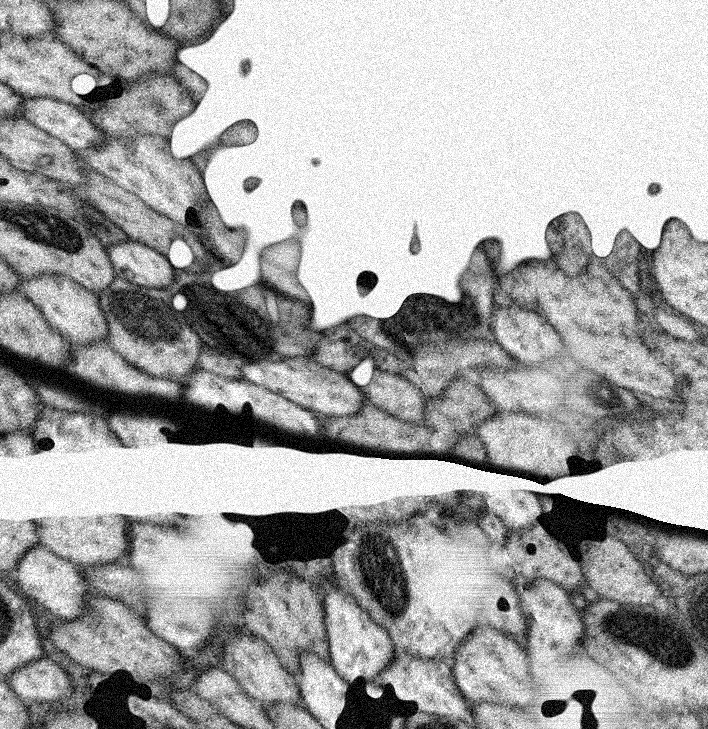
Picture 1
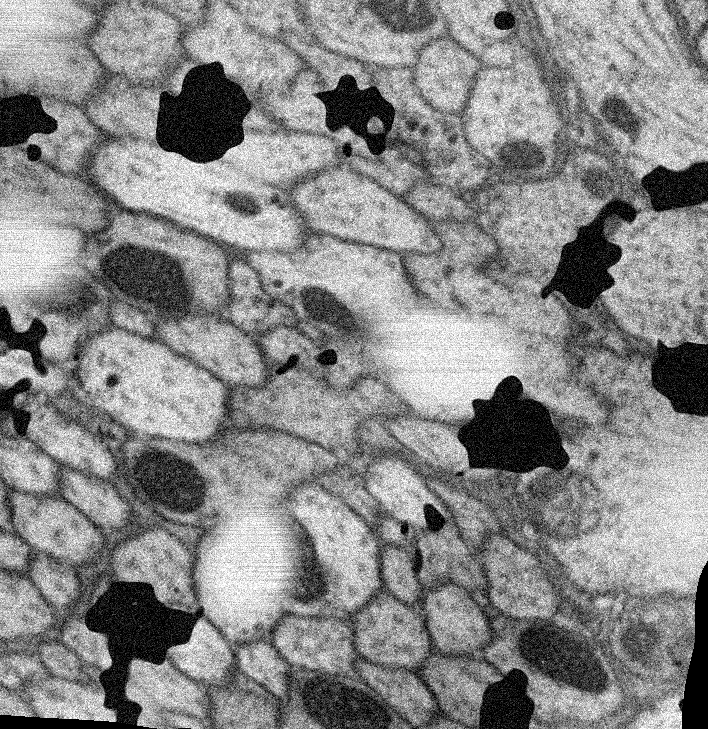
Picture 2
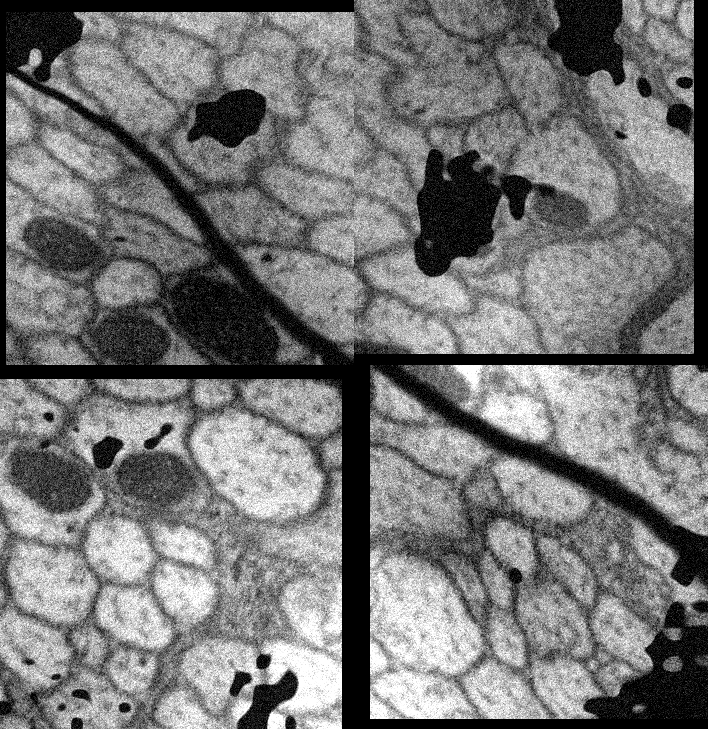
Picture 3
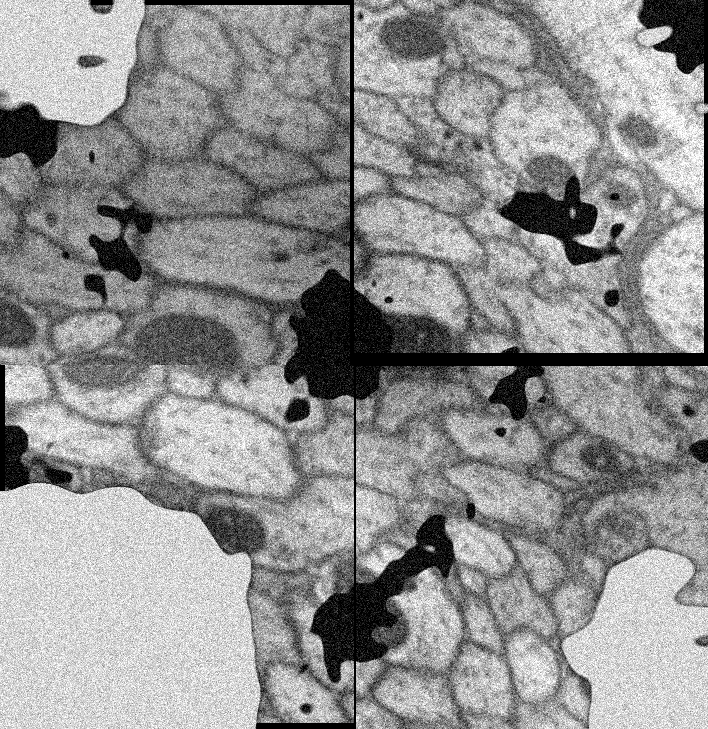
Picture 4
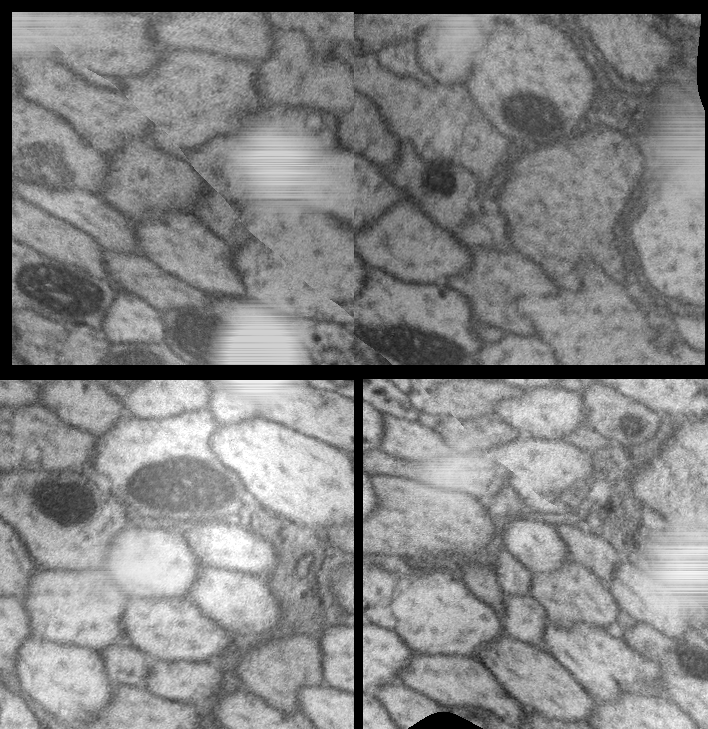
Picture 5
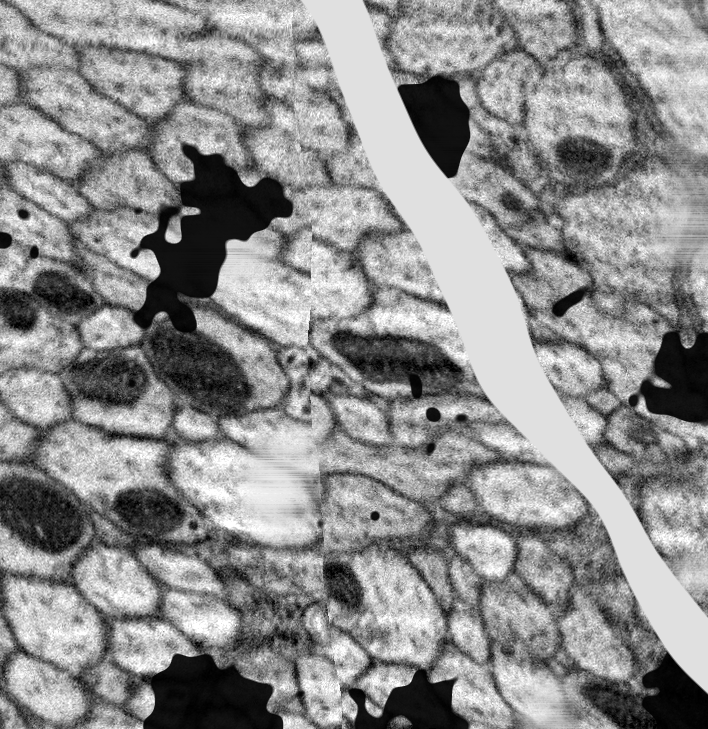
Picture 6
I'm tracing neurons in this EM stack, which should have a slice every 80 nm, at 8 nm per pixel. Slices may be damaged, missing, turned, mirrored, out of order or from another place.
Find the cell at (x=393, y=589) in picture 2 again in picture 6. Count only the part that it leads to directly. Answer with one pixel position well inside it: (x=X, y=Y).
(x=465, y=627)

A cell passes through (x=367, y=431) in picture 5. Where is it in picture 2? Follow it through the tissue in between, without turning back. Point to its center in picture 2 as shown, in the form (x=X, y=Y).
(x=211, y=340)

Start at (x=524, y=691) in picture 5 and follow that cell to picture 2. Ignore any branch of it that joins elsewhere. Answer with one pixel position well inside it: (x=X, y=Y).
(x=386, y=633)

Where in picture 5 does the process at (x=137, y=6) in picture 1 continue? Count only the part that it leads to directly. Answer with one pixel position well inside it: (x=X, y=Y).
(x=107, y=42)

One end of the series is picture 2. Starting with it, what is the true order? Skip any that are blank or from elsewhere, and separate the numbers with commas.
2, 4, 1, 6, 3, 5

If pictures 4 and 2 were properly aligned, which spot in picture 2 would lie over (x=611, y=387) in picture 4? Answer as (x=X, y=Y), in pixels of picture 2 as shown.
(x=557, y=357)

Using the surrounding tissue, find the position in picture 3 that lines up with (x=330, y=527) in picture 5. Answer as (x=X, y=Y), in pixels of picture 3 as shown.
(x=300, y=536)

